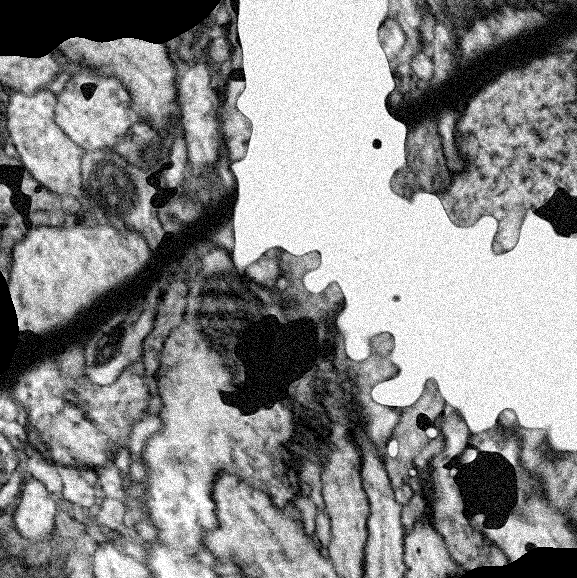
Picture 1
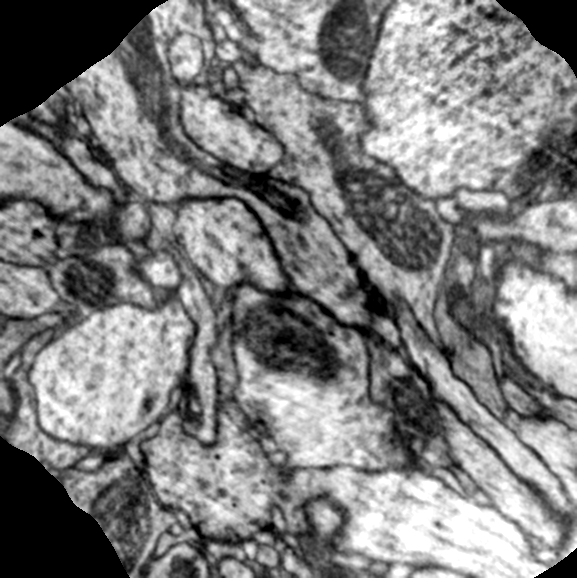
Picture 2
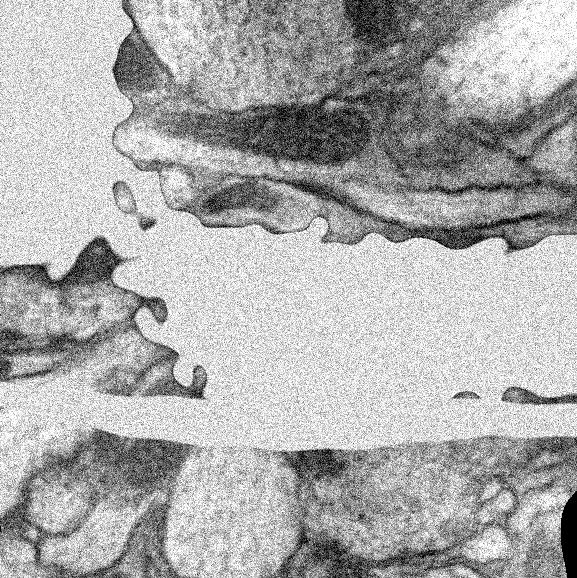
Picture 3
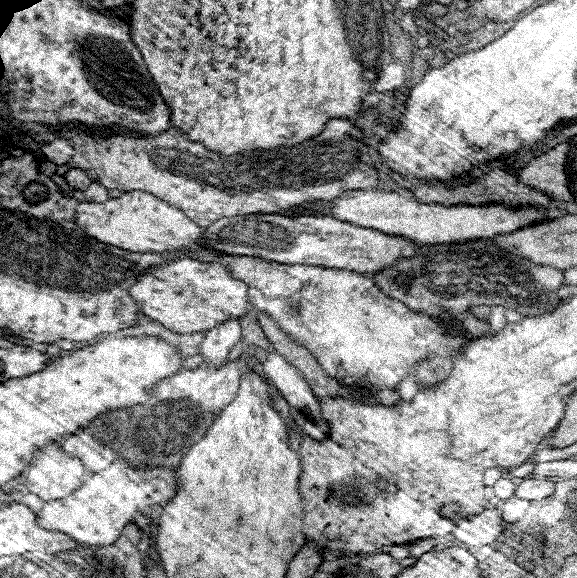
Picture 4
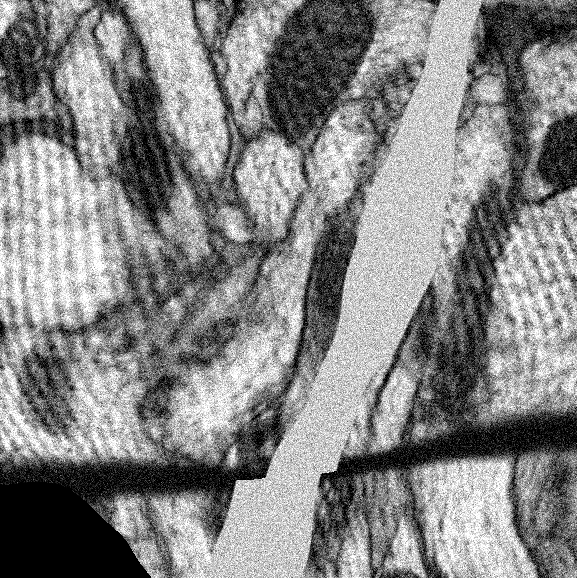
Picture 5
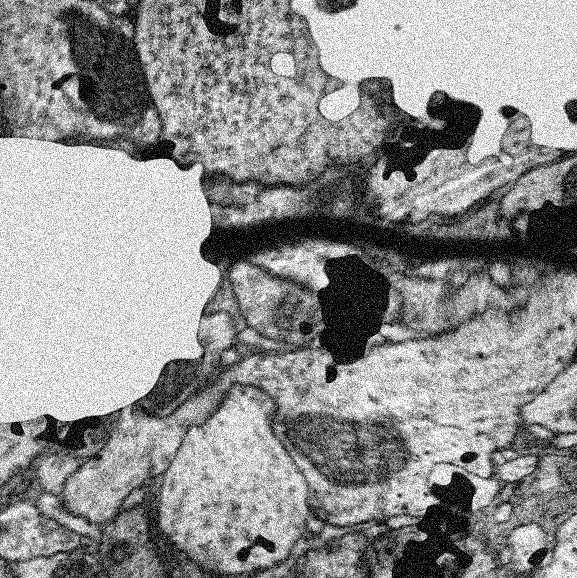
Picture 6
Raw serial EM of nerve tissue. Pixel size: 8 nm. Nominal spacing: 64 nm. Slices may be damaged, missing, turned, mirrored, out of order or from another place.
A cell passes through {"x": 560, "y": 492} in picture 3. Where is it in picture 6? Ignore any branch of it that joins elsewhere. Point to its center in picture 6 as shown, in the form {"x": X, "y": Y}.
{"x": 513, "y": 471}

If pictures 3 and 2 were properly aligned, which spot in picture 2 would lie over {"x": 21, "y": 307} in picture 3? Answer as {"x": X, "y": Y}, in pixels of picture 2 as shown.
{"x": 103, "y": 102}

